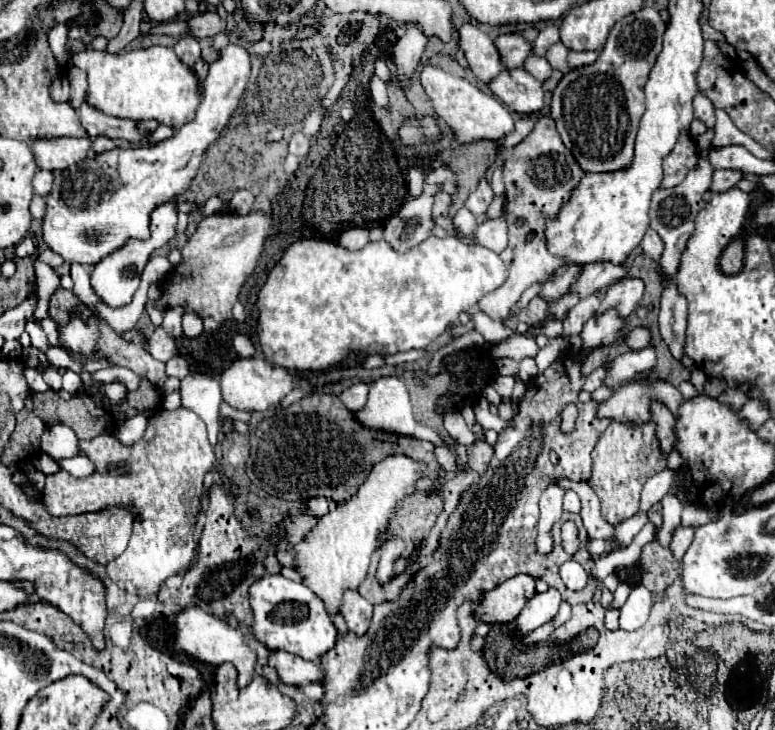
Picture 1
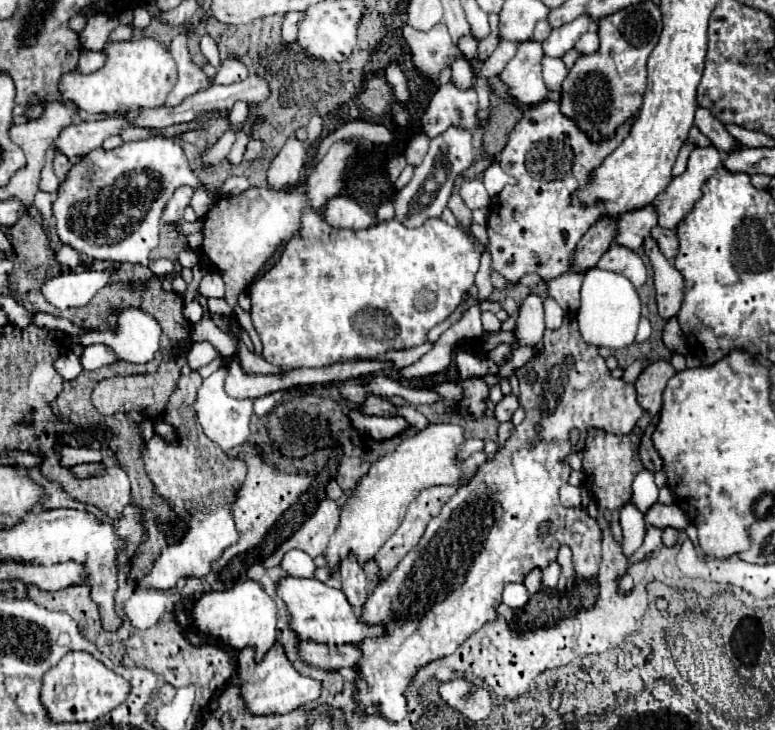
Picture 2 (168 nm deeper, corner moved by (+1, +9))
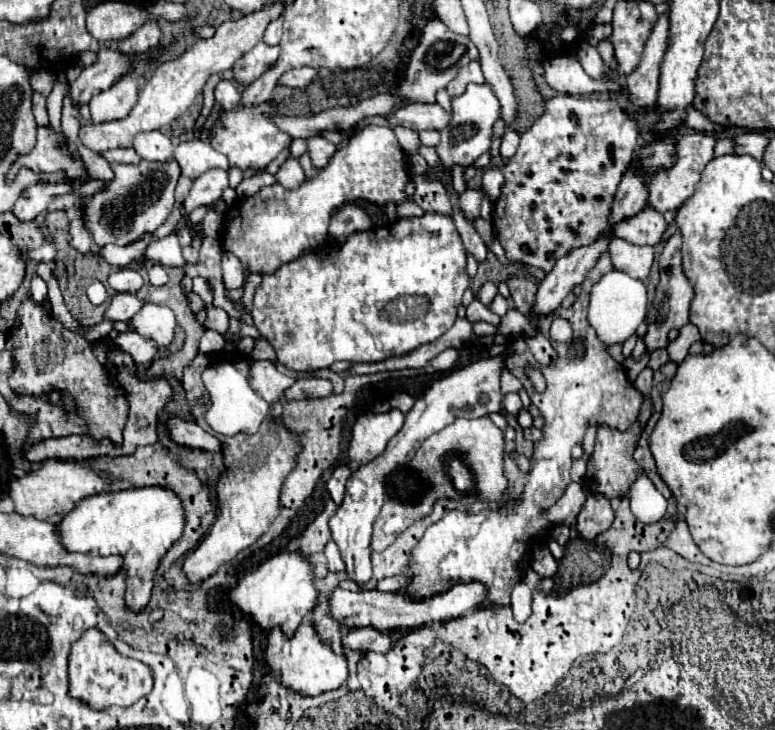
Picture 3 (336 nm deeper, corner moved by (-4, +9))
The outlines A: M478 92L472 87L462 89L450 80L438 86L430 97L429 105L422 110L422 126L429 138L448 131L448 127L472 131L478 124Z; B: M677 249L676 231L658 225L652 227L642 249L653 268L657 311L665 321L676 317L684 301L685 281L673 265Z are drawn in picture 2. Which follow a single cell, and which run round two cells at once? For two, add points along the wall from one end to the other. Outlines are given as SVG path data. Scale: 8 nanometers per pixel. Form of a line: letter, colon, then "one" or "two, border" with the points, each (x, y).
A: one
B: two, border (649, 236), (657, 243), (659, 250), (672, 263)

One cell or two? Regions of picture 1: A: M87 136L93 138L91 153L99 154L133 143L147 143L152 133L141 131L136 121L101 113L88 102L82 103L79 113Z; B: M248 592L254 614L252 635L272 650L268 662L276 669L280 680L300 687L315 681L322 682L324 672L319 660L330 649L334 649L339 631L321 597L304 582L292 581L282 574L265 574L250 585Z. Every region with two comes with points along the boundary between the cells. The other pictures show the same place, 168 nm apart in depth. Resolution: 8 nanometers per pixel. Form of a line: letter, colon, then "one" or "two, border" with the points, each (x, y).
A: two, border (93, 138), (99, 135), (109, 136), (121, 139), (125, 143)
B: two, border (272, 651), (278, 649), (287, 650), (307, 660), (318, 661)

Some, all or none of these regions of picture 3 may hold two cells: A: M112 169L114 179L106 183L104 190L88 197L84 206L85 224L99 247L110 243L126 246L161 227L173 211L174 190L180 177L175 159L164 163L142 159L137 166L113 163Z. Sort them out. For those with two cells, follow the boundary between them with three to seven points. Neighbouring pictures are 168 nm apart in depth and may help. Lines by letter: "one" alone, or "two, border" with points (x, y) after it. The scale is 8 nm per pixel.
A: one

